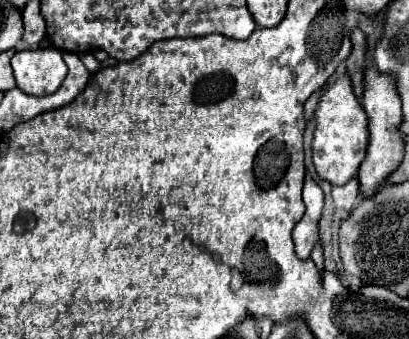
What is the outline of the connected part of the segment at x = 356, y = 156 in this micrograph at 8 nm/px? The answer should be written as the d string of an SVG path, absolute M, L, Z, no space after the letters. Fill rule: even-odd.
M347 73L337 77L321 95L315 109L315 119L317 123L311 141L313 165L321 179L329 181L331 185L345 185L349 179L357 175L357 169L365 159L367 145L369 145L369 119L363 107L359 105L357 97L353 95Z

